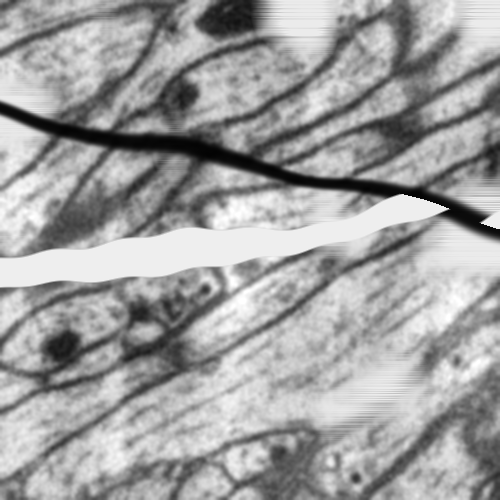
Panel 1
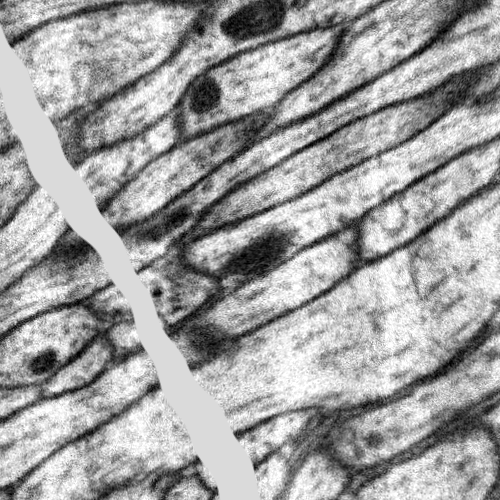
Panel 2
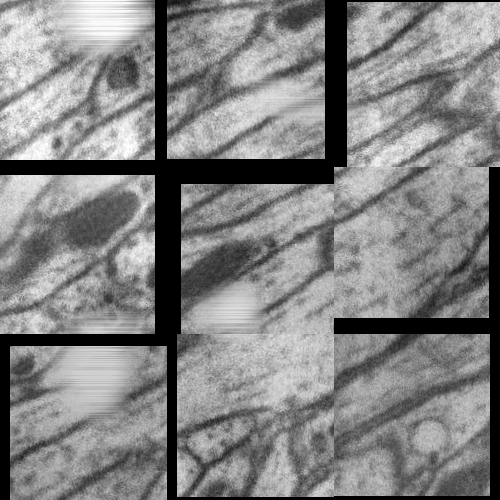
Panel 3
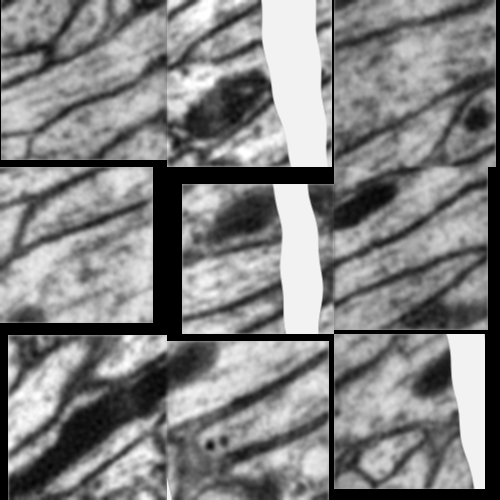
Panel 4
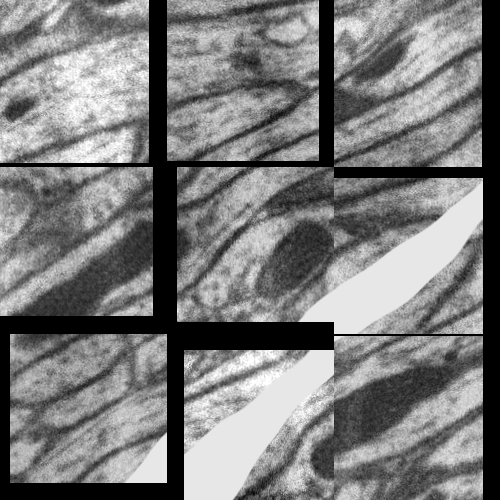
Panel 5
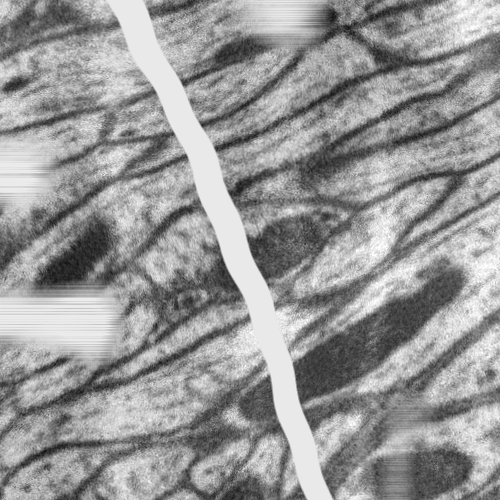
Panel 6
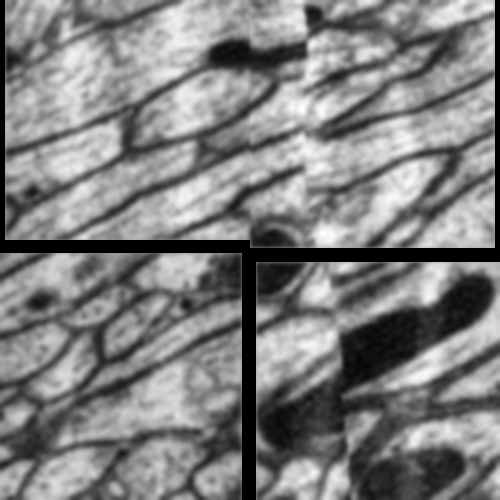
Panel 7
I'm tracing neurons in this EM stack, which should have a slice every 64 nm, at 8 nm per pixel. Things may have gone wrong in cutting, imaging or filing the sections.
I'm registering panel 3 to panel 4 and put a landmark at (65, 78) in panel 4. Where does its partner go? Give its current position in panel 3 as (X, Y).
(33, 417)

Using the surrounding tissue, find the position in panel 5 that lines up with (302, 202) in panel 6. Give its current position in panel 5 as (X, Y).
(311, 209)

